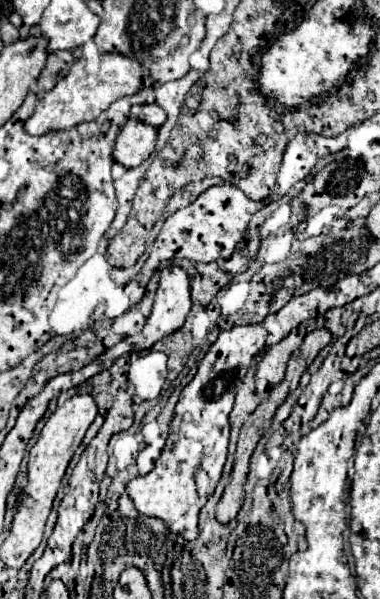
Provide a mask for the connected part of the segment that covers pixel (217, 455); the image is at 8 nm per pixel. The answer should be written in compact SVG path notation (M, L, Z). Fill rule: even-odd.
M245 325L245 327L233 327L229 331L223 331L219 335L219 339L215 341L215 345L201 359L199 371L193 377L193 381L179 395L179 401L175 405L175 417L169 427L169 437L161 451L161 457L155 461L155 469L151 473L147 473L145 477L135 477L133 481L127 483L127 493L133 501L133 505L137 507L137 511L141 515L161 519L173 535L181 535L187 541L197 539L199 511L207 503L207 497L213 493L213 489L221 477L223 465L225 465L227 443L229 443L229 413L231 413L233 401L235 401L235 383L249 371L255 355L263 353L265 347L269 349L269 345L265 343L265 331L261 331L261 325ZM197 471L203 473L205 477L209 477L207 491L199 491L197 479L195 479Z

